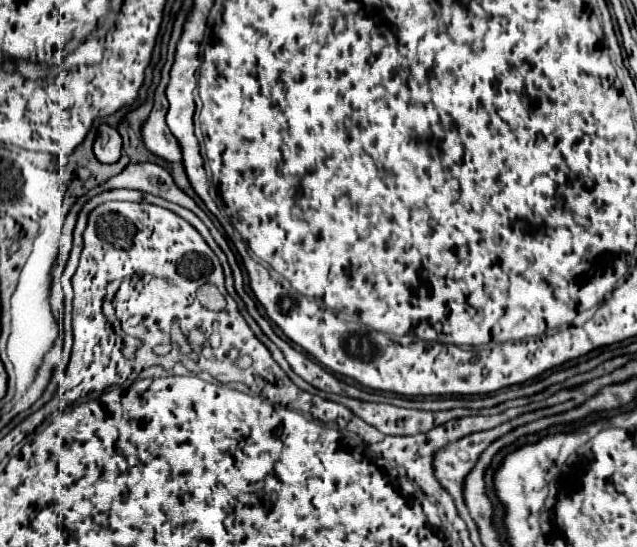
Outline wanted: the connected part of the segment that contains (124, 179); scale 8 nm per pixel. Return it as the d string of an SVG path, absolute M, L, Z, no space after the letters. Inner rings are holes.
M146 162L146 164L130 164L122 174L110 178L102 186L102 190L110 190L110 188L130 188L130 190L150 192L154 196L160 196L160 198L164 198L168 202L174 202L174 204L180 204L180 206L192 210L208 226L208 230L212 232L212 236L218 242L218 246L222 250L230 250L226 238L220 234L220 230L214 226L214 222L206 216L206 212L200 210L198 204L176 186L176 182L172 180L170 172L164 170L162 166L150 164L150 162Z

